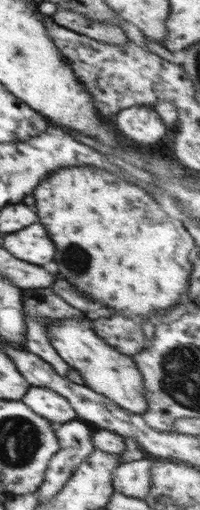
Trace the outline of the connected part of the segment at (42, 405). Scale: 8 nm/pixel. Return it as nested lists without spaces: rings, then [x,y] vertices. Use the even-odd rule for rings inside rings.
[[[30,386],[21,400],[35,414],[47,419],[55,426],[77,419],[75,410],[65,397],[61,397],[55,391],[49,391],[44,387]]]

